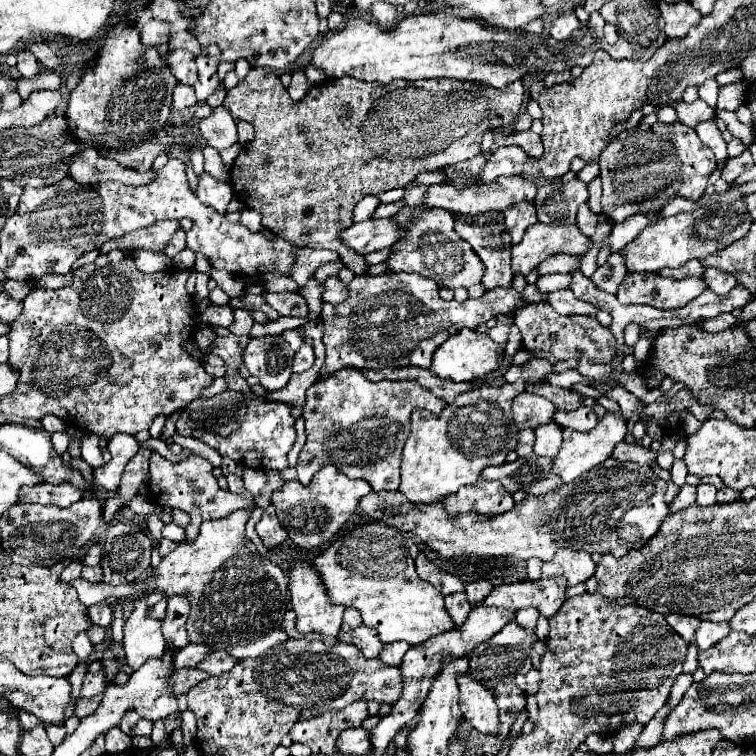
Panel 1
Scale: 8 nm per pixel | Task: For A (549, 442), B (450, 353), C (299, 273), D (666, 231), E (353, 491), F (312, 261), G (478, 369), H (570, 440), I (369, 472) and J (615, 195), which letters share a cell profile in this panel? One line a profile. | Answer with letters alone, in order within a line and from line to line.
A
B G
C F
D
E
H
I
J

